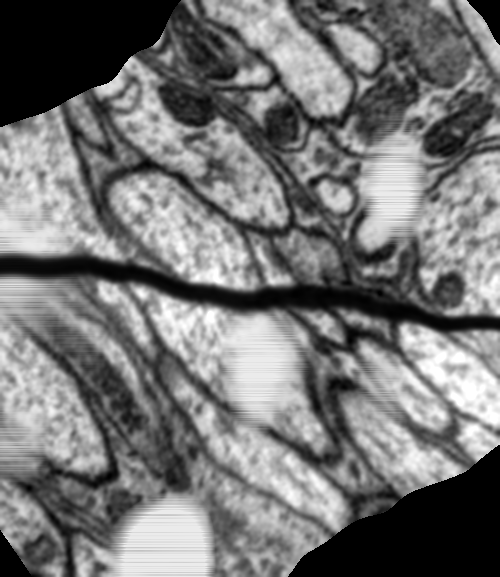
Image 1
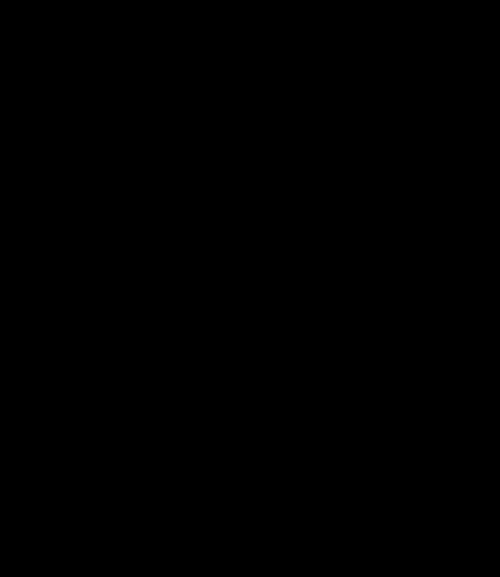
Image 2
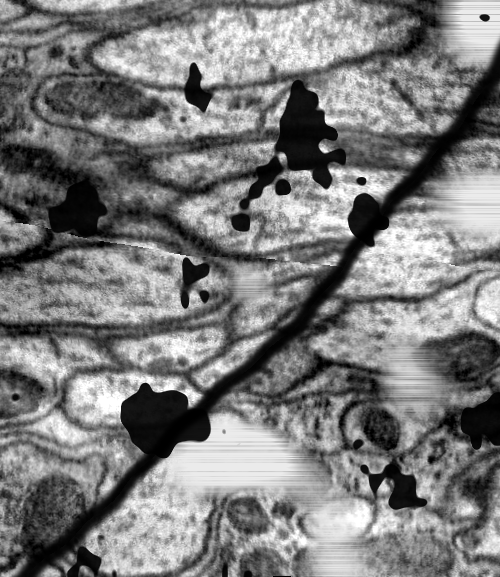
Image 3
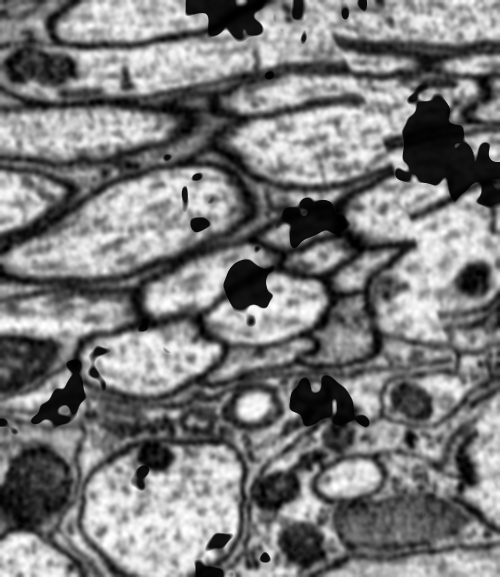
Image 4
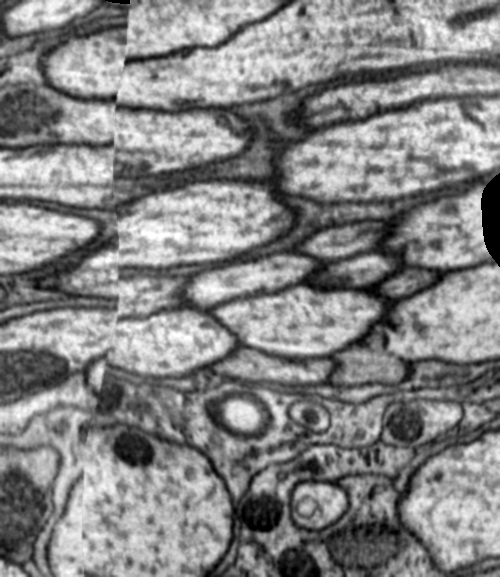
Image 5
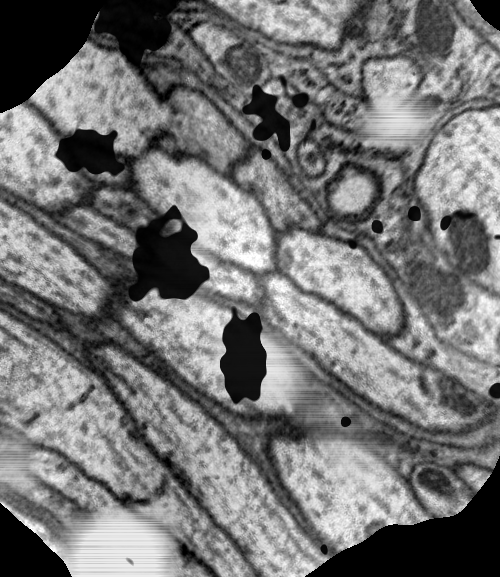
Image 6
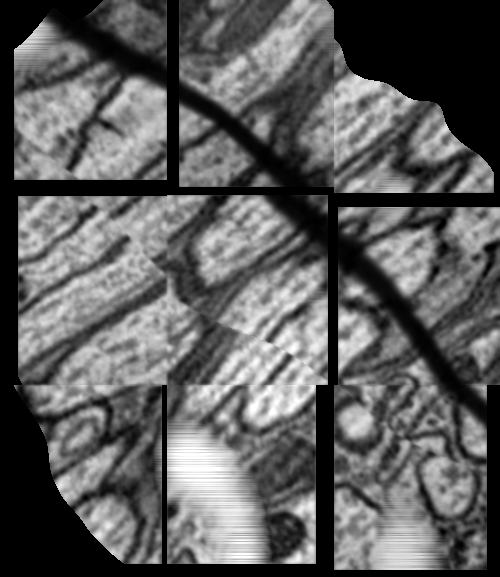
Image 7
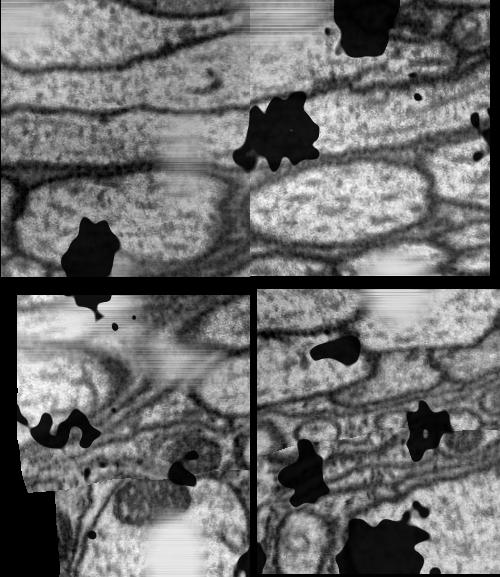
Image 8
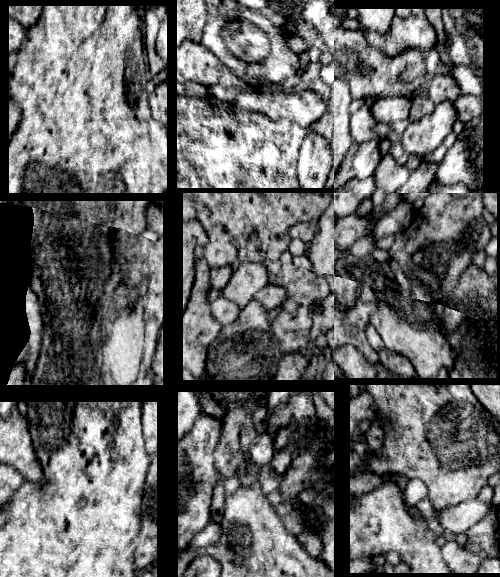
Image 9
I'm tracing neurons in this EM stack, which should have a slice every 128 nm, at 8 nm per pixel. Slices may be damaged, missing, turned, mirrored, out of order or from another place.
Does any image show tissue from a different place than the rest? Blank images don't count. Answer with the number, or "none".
9

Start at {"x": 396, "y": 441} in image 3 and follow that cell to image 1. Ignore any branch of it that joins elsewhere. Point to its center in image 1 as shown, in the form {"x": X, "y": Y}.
{"x": 280, "y": 117}

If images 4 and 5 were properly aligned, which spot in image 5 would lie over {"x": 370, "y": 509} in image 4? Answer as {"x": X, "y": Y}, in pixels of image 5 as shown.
{"x": 353, "y": 530}

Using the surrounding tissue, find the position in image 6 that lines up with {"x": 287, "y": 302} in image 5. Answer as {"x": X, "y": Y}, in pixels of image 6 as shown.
{"x": 238, "y": 256}

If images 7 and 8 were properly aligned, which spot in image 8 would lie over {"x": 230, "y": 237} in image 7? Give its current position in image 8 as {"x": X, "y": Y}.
{"x": 249, "y": 216}

